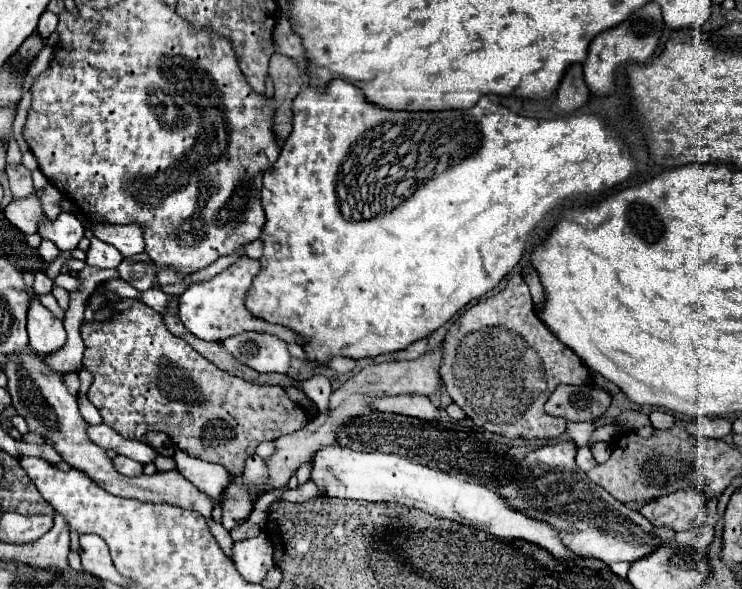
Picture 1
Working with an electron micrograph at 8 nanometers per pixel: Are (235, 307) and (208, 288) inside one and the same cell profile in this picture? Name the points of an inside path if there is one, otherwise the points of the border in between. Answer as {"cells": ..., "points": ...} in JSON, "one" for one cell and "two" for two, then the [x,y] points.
{"cells":"one","points":[[221,304]]}

